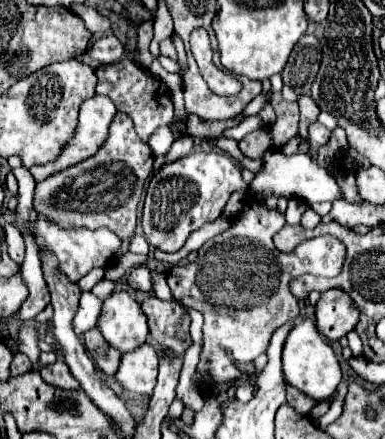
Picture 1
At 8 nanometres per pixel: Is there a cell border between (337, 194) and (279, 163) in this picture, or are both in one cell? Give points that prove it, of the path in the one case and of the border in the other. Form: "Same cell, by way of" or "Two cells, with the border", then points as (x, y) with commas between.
Same cell, by way of (323, 182)

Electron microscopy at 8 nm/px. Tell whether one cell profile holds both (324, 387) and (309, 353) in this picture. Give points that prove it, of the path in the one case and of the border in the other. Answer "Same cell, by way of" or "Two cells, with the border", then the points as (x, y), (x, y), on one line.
Same cell, by way of (314, 374)

